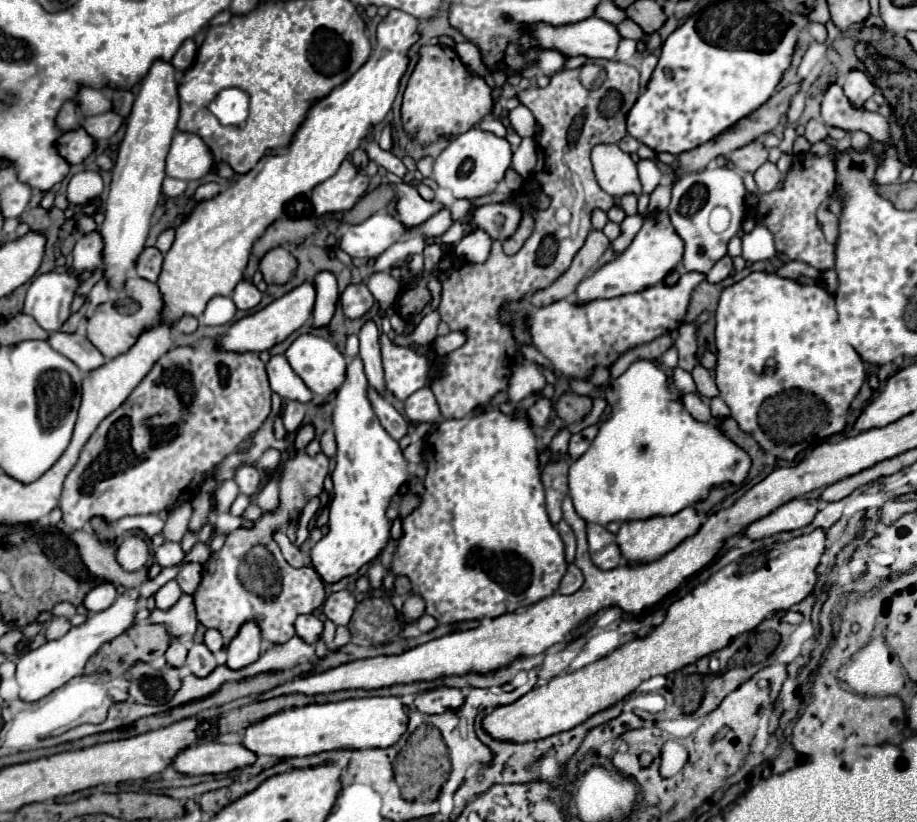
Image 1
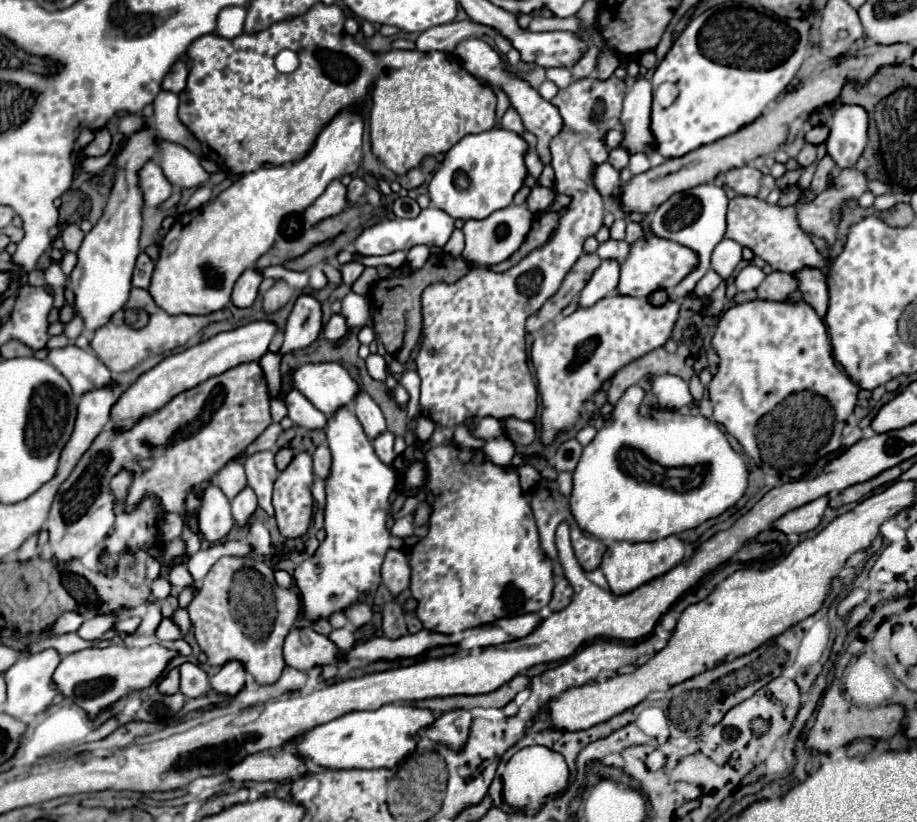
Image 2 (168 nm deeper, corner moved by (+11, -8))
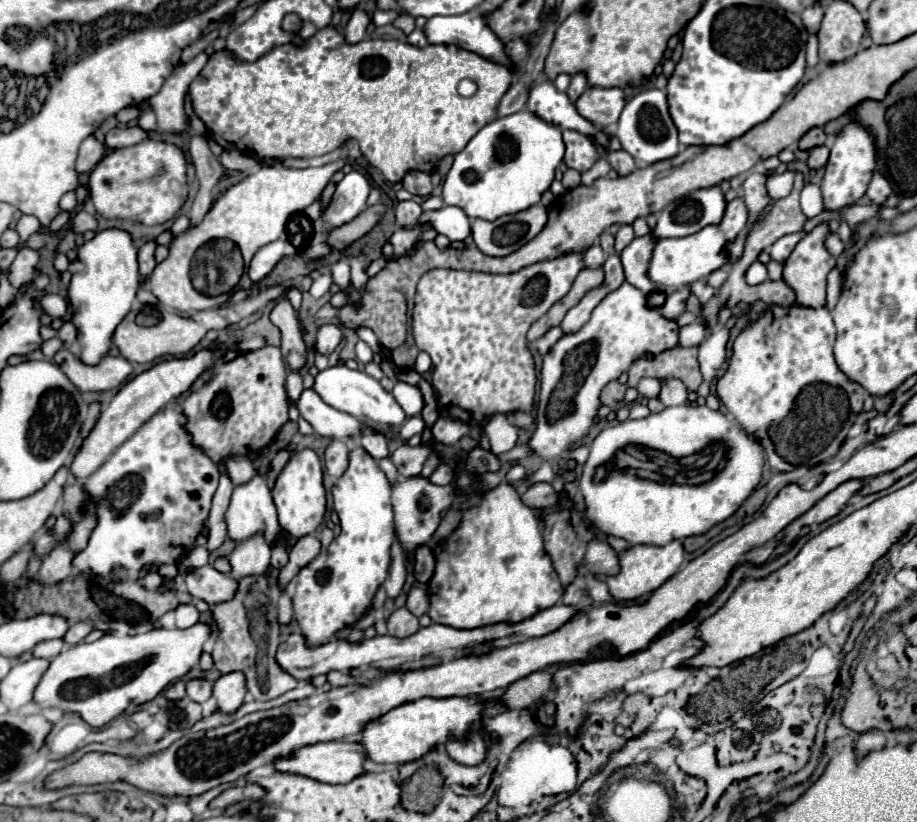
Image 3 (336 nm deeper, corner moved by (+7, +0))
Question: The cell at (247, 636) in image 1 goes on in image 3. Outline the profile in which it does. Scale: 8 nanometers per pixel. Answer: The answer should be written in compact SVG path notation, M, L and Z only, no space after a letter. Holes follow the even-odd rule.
M231 672L223 674L215 684L213 684L213 696L217 700L217 708L225 714L233 714L239 710L239 706L245 702L245 676L241 672Z

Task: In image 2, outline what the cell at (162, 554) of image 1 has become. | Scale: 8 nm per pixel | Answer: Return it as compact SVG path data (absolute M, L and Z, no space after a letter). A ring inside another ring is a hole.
M175 564L175 566L171 566L169 568L169 572L167 572L167 578L169 578L169 582L173 584L173 586L179 586L179 588L183 588L183 586L193 586L195 582L193 582L193 578L191 578L191 574L189 574L189 570L185 568L185 564Z

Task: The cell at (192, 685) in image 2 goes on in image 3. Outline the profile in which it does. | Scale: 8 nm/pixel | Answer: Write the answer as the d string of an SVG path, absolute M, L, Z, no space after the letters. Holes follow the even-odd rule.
M191 680L187 682L187 696L193 700L193 702L207 702L211 698L211 690L213 690L213 684L207 682L207 680Z

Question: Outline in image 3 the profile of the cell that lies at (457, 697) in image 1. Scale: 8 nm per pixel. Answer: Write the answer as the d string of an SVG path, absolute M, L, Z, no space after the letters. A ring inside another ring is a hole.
M477 726L471 728L469 736L463 740L451 740L447 742L447 752L449 756L465 766L477 766L485 760L485 752L487 752L487 744L483 740L483 734Z

